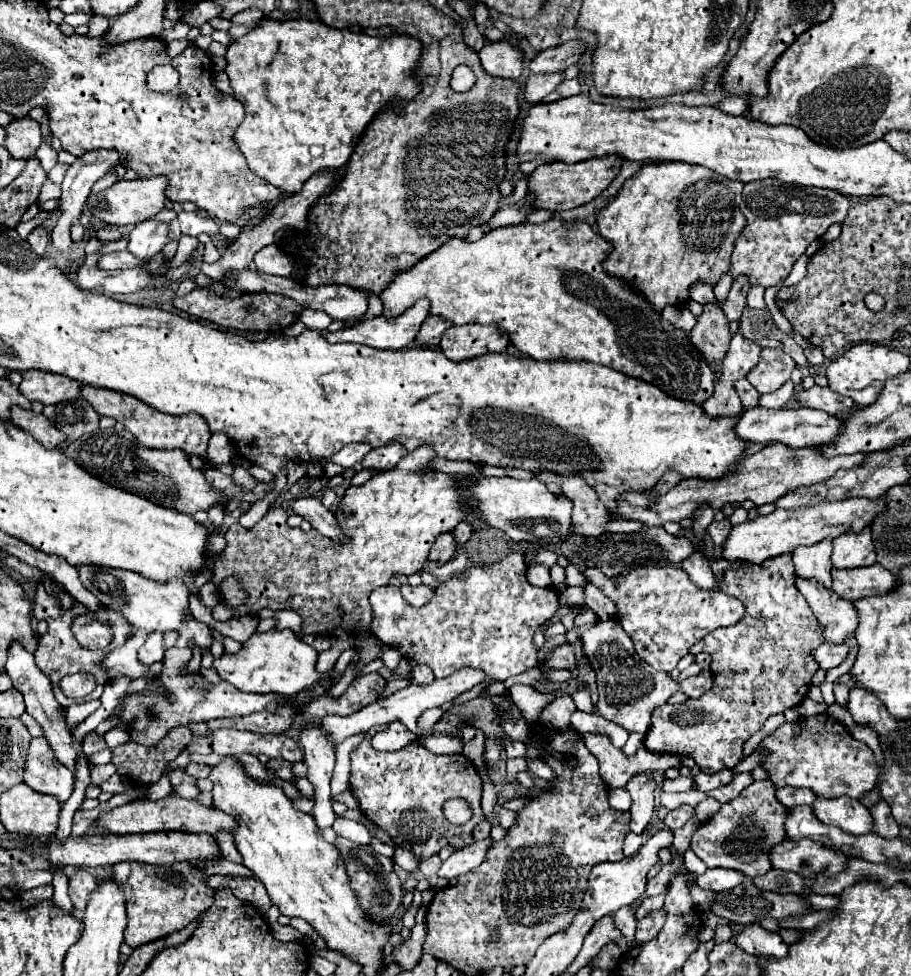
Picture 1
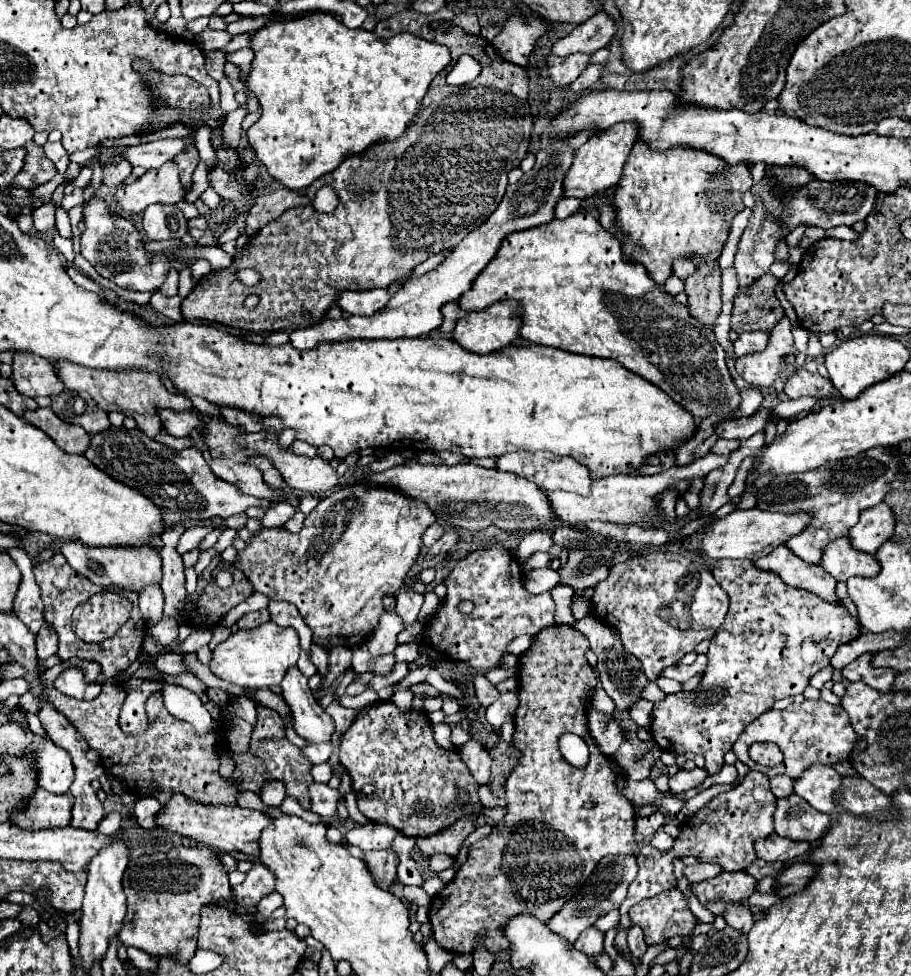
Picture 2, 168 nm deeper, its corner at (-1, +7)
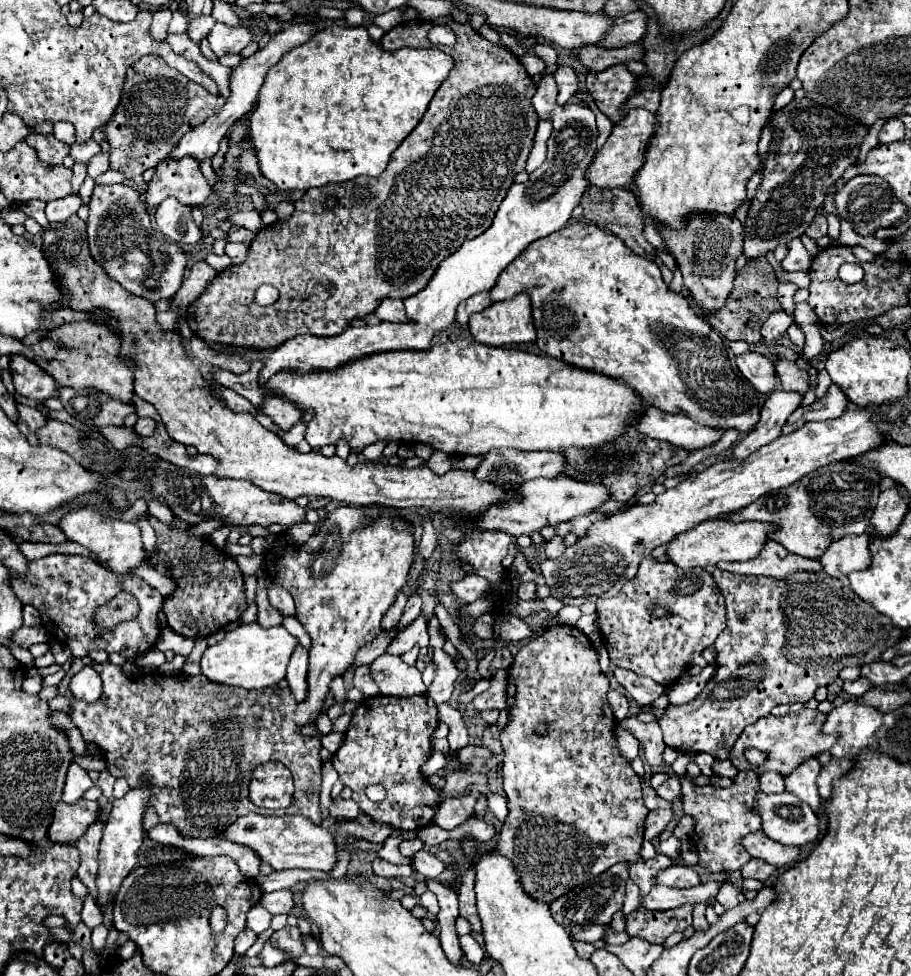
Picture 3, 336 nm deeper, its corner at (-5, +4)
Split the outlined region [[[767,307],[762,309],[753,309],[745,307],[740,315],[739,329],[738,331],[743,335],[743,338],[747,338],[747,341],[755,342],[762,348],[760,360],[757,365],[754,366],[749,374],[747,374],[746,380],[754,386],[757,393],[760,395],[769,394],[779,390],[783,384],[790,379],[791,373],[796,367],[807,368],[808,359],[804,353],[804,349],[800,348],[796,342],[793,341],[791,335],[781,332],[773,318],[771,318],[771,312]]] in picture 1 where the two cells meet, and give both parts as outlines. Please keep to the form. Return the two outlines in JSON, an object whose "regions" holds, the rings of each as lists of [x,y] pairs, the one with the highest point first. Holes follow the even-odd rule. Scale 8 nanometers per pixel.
{"regions":[[[[745,307],[740,315],[738,331],[747,338],[747,341],[755,342],[760,348],[772,348],[784,350],[789,354],[797,367],[807,368],[808,359],[804,353],[804,349],[800,348],[796,342],[793,341],[791,335],[781,332],[773,318],[771,312],[767,307],[762,309],[753,309]]],[[[765,348],[762,349],[758,364],[747,374],[746,380],[758,394],[769,394],[779,390],[790,379],[796,367],[796,362],[784,350]]]]}

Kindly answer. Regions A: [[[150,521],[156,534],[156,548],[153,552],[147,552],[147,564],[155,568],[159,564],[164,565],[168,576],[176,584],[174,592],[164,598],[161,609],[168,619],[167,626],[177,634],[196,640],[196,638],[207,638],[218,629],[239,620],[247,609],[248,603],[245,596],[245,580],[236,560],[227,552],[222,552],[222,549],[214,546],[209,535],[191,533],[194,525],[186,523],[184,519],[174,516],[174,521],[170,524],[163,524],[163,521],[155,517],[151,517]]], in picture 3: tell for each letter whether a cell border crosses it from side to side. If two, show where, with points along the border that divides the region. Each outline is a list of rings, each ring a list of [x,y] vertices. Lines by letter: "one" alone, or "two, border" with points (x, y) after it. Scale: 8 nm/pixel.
A: one

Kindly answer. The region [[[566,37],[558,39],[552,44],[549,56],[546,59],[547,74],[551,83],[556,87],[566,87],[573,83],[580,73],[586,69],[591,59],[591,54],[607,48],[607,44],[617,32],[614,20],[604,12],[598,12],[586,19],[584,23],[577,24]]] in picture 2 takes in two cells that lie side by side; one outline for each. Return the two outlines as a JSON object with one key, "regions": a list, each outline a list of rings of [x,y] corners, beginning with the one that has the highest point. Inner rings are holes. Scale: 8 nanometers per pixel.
{"regions":[[[[598,12],[577,24],[566,37],[558,39],[552,44],[549,56],[568,57],[573,53],[592,53],[607,48],[607,44],[617,32],[614,20],[604,12]]],[[[573,53],[568,57],[547,56],[547,74],[556,87],[566,87],[573,83],[580,73],[589,65],[591,56],[584,53]]]]}

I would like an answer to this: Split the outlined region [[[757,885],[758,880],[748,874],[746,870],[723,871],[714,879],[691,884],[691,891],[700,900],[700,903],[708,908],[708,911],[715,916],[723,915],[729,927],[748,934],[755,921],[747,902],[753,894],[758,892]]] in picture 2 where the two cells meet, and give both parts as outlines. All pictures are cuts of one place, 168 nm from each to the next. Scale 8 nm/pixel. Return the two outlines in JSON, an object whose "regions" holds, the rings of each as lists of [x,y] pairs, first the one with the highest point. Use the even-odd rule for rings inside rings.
{"regions":[[[[746,870],[723,871],[723,873],[714,877],[714,879],[691,884],[691,891],[700,900],[700,903],[708,908],[708,911],[711,911],[715,916],[724,916],[727,907],[732,906],[732,904],[747,904],[748,899],[751,899],[751,896],[758,892],[757,885],[758,880],[748,874]]],[[[734,903],[727,907],[727,911],[724,912],[724,919],[729,927],[748,934],[755,922],[752,915],[752,911],[747,904]]]]}

